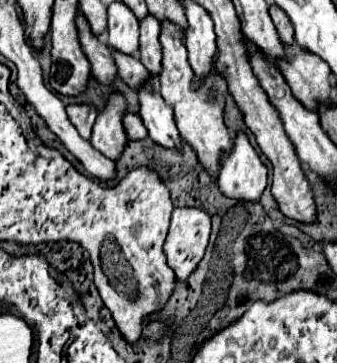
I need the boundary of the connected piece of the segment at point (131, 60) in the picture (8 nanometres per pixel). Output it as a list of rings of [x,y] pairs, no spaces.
[[[111,49],[111,53],[113,53],[115,63],[119,67],[119,73],[117,75],[121,77],[121,81],[125,85],[129,85],[131,89],[135,89],[135,87],[139,87],[139,83],[143,83],[143,79],[147,79],[149,71],[143,67],[143,63],[137,57],[127,57],[127,55],[117,53],[113,49]]]

